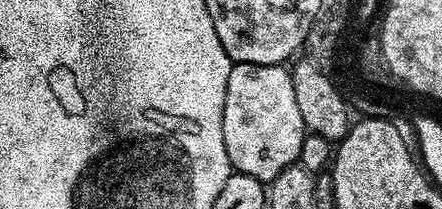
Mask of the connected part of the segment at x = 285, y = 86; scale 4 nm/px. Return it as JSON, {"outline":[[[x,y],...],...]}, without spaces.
{"outline":[[[234,64],[227,79],[227,95],[223,103],[223,143],[227,147],[227,159],[236,172],[251,175],[263,182],[270,182],[287,167],[298,164],[300,149],[307,130],[303,115],[299,115],[299,103],[295,100],[293,75],[284,64],[252,65]]]}

